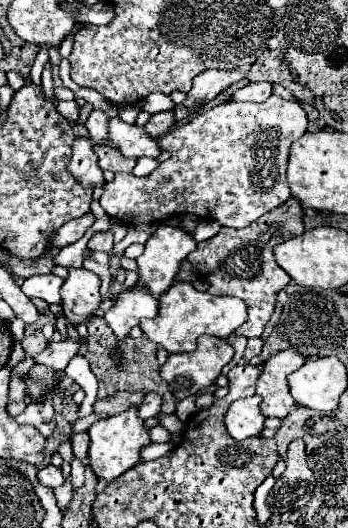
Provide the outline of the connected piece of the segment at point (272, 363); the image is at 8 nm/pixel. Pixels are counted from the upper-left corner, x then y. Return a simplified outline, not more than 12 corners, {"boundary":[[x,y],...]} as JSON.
{"boundary":[[295,349],[265,361],[257,379],[263,415],[287,417],[297,401],[287,375],[305,357]]}

